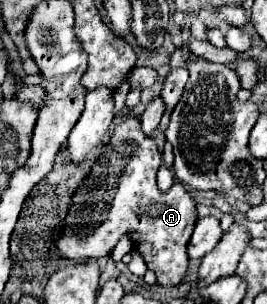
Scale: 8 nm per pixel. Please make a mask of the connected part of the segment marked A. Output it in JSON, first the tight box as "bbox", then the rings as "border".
{"bbox":[57,117,197,287],"border":[[[127,117],[117,125],[109,145],[71,201],[65,229],[73,231],[63,229],[63,237],[57,241],[59,255],[67,259],[103,257],[113,251],[123,233],[131,233],[135,249],[157,275],[157,283],[165,287],[181,283],[187,273],[187,243],[197,223],[197,211],[183,185],[173,185],[167,193],[157,189],[159,165],[161,153],[153,139],[141,131],[137,119]]]}

